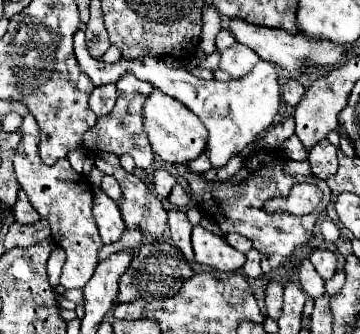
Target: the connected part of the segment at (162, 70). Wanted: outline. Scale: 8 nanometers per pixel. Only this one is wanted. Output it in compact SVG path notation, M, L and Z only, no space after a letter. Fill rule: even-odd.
M85 31L75 33L75 57L83 69L83 73L89 75L89 79L99 87L107 83L117 83L121 75L133 73L137 79L151 83L153 87L165 91L167 95L179 99L183 105L187 105L195 115L201 117L209 131L207 151L213 167L221 167L227 163L231 155L239 155L257 135L261 135L267 127L271 127L279 105L281 105L281 85L279 85L279 67L259 61L249 75L243 79L231 79L231 81L205 81L189 71L181 69L169 69L161 59L119 59L117 63L101 63L93 59L85 47Z

